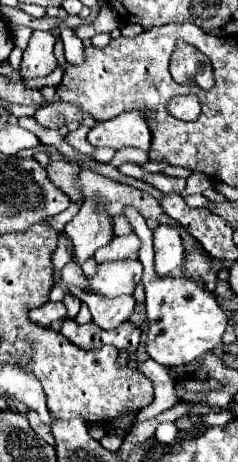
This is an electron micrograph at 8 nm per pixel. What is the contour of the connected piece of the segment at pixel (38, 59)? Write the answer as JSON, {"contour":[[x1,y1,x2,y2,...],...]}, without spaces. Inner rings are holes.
{"contour":[[32,33,28,47,24,49,24,57,20,63,20,75,22,79,36,79,46,77,56,69,56,57,54,57,54,35,52,33]]}

